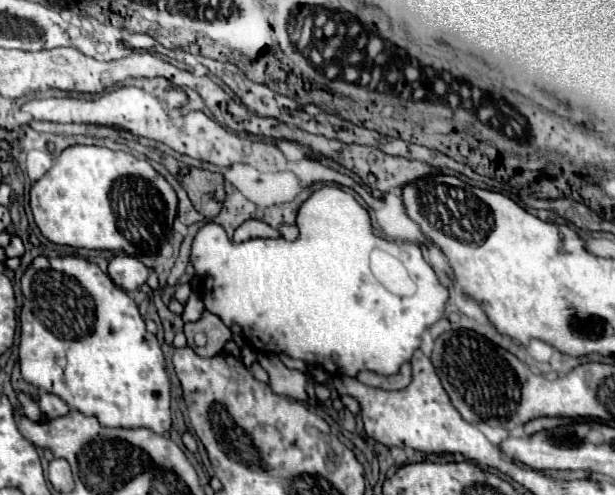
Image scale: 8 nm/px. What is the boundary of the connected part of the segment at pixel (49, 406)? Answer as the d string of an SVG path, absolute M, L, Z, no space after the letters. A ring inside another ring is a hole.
M51 393L39 395L39 409L41 409L43 419L57 419L57 417L67 415L67 411L69 411L67 403L63 399L59 399L57 395L51 395Z

